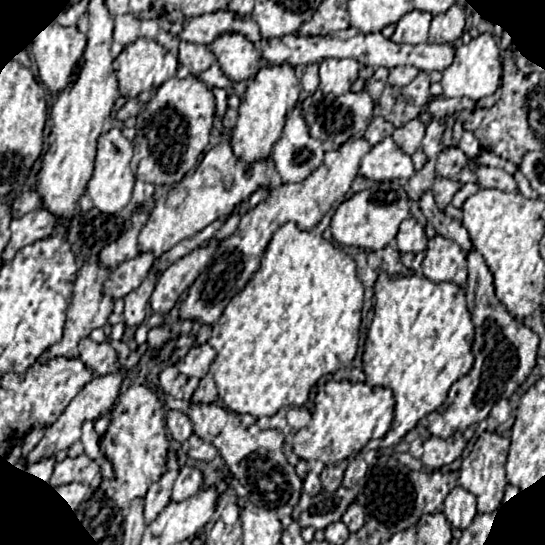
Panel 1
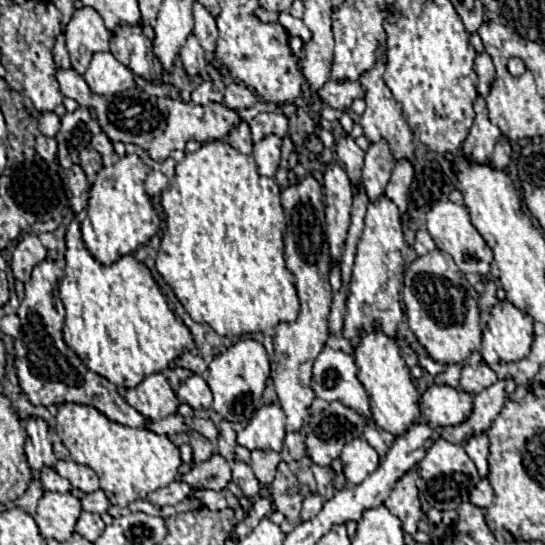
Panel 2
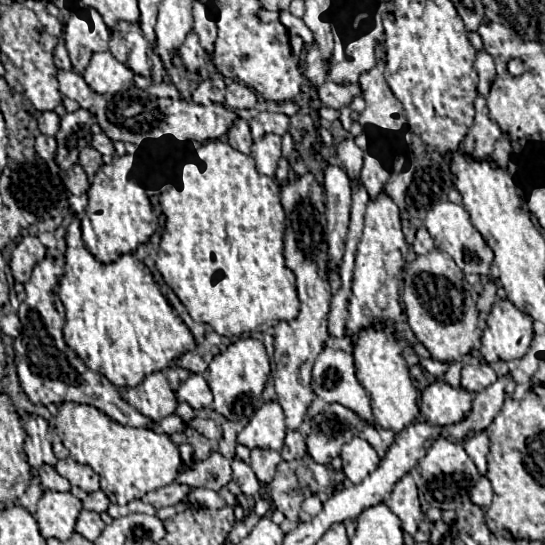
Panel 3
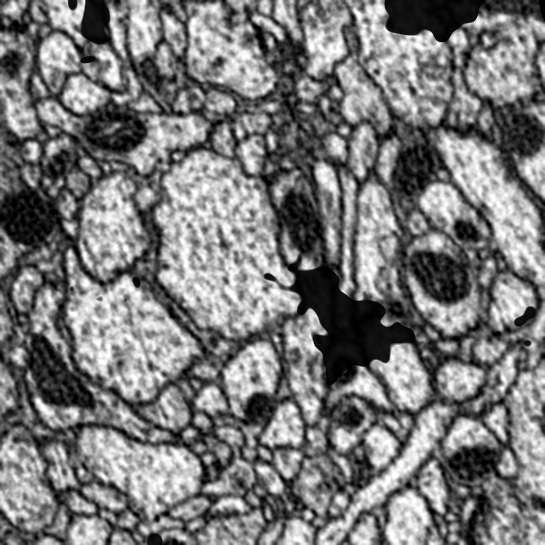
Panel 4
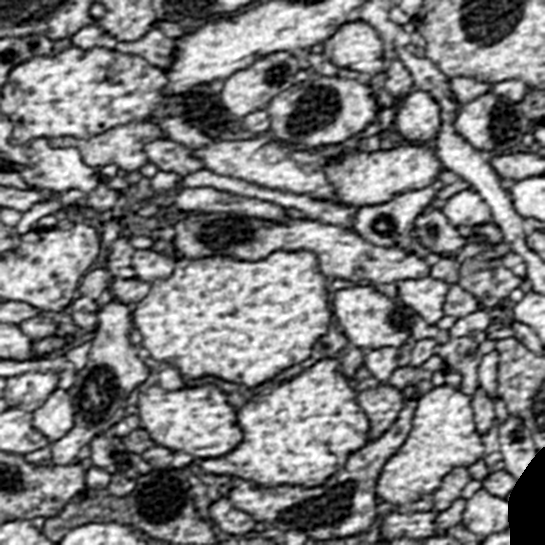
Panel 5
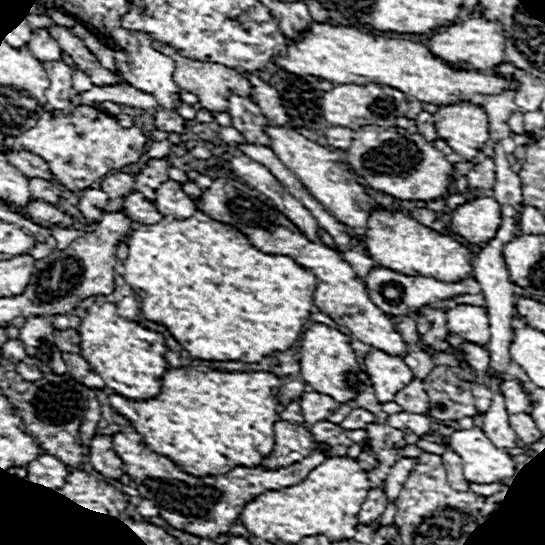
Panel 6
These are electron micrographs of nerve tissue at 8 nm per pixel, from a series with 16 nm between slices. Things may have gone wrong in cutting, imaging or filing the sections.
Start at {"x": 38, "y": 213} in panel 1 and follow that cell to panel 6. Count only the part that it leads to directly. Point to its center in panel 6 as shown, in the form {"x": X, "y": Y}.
{"x": 294, "y": 16}

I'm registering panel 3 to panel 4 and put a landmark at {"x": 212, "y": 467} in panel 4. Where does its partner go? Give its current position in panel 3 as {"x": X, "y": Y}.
{"x": 189, "y": 458}

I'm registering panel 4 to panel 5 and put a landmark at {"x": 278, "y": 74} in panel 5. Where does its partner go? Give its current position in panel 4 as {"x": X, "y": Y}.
{"x": 466, "y": 232}

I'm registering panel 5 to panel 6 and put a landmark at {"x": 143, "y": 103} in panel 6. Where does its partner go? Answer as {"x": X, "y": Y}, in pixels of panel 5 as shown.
{"x": 72, "y": 200}

